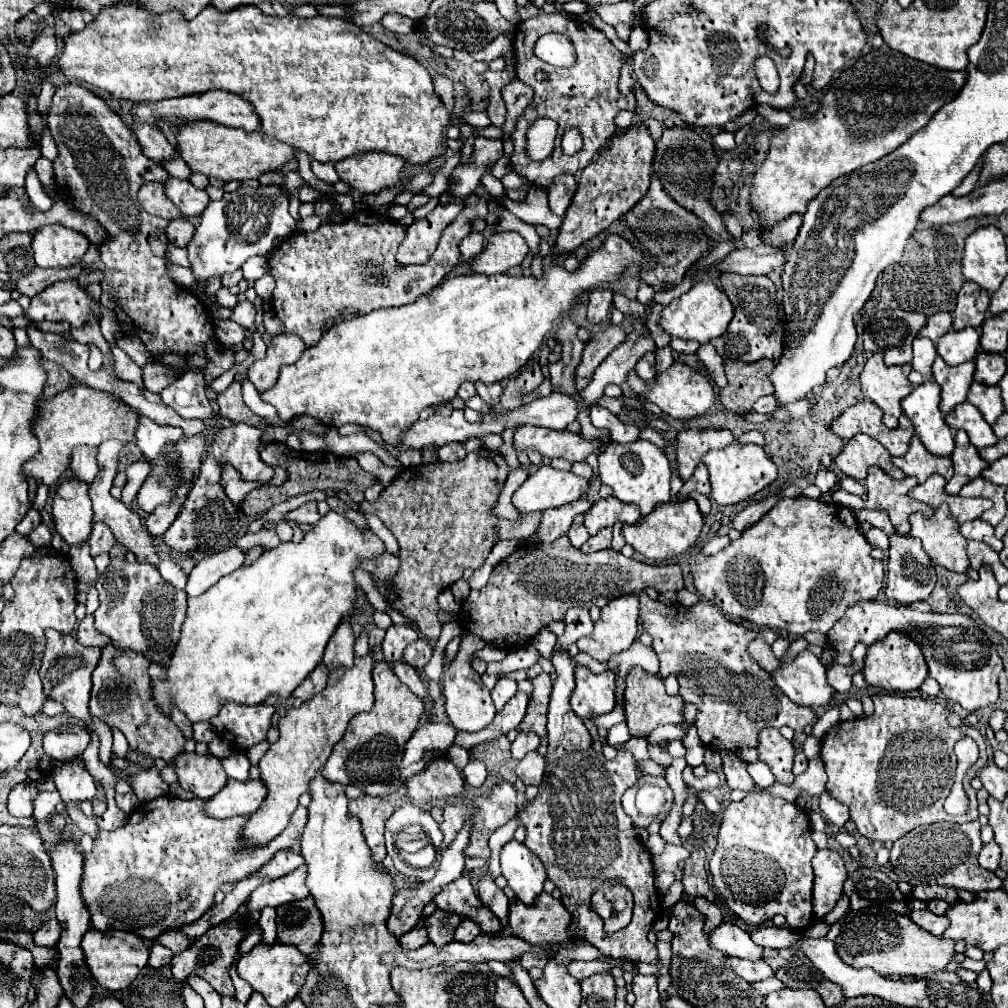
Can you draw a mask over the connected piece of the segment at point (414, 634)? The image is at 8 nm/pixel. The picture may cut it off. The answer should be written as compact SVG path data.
M390 626L386 630L386 638L382 642L382 654L386 658L388 664L394 664L402 658L402 652L408 644L416 642L420 638L418 630L410 628L410 626Z

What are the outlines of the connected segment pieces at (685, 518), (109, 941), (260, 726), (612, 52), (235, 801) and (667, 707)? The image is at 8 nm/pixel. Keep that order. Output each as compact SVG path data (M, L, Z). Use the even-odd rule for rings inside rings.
M682 500L682 502L658 504L640 522L624 524L622 526L622 536L644 558L662 562L662 560L670 560L670 558L682 554L688 546L692 546L694 540L700 536L702 526L704 526L704 518L702 518L702 514L698 510L698 504L694 500Z
M90 928L84 938L82 938L82 950L86 958L86 966L94 980L106 988L106 990L124 990L132 984L132 980L138 976L138 972L148 964L148 946L144 940L132 932L122 932L122 930L108 930L100 932Z
M226 702L220 714L210 722L216 728L216 732L228 744L232 744L232 748L248 750L254 744L266 740L274 712L276 708L268 704L240 706L236 702Z
M540 12L528 20L522 20L516 26L516 34L514 34L514 56L516 56L516 76L532 86L534 90L534 100L528 106L528 110L524 110L524 114L518 118L516 128L512 132L512 140L518 142L518 146L514 150L524 150L526 142L524 142L524 134L526 128L530 126L530 122L538 120L538 118L552 118L558 122L558 134L556 134L556 148L552 152L550 158L542 160L542 162L530 162L526 158L518 160L518 174L522 174L528 182L532 182L534 186L542 186L542 188L550 188L554 178L560 174L576 174L578 170L584 170L594 154L606 146L606 142L612 138L616 124L614 118L618 116L618 112L622 110L636 110L636 100L632 96L622 96L618 92L618 78L620 78L620 50L596 28L592 28L586 22L580 20L570 20L566 16L560 14L546 14ZM550 32L558 32L558 34L566 34L576 50L576 64L572 68L554 68L546 62L542 62L536 54L534 54L534 44L538 40L538 36L542 34L550 34ZM536 70L544 70L550 74L550 78L546 82L538 82L534 78ZM568 128L576 128L580 130L582 138L584 138L584 146L578 154L574 156L566 156L560 148L562 144L562 134Z
M228 780L228 784L206 802L206 814L212 818L232 818L256 812L268 796L268 788L262 780Z
M632 668L626 676L626 690L624 690L624 712L626 712L626 724L630 728L632 736L646 738L656 726L660 724L674 724L680 726L684 722L684 700L682 696L668 696L664 692L664 682L658 676L652 676L650 672L642 668Z

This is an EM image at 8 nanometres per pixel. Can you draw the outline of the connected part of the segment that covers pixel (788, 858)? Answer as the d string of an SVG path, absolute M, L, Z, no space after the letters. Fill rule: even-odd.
M720 752L722 772L730 788L740 788L746 794L744 800L728 804L720 814L718 844L710 858L712 882L728 908L750 926L764 926L772 916L782 914L786 924L802 932L812 920L812 858L816 844L810 832L810 820L796 802L760 792L756 782L746 770L746 762L738 758L738 752Z

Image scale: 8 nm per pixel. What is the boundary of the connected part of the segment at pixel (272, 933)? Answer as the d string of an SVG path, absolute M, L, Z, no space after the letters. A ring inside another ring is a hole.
M274 908L262 910L258 928L262 930L262 942L268 942L268 944L276 942L276 910Z

